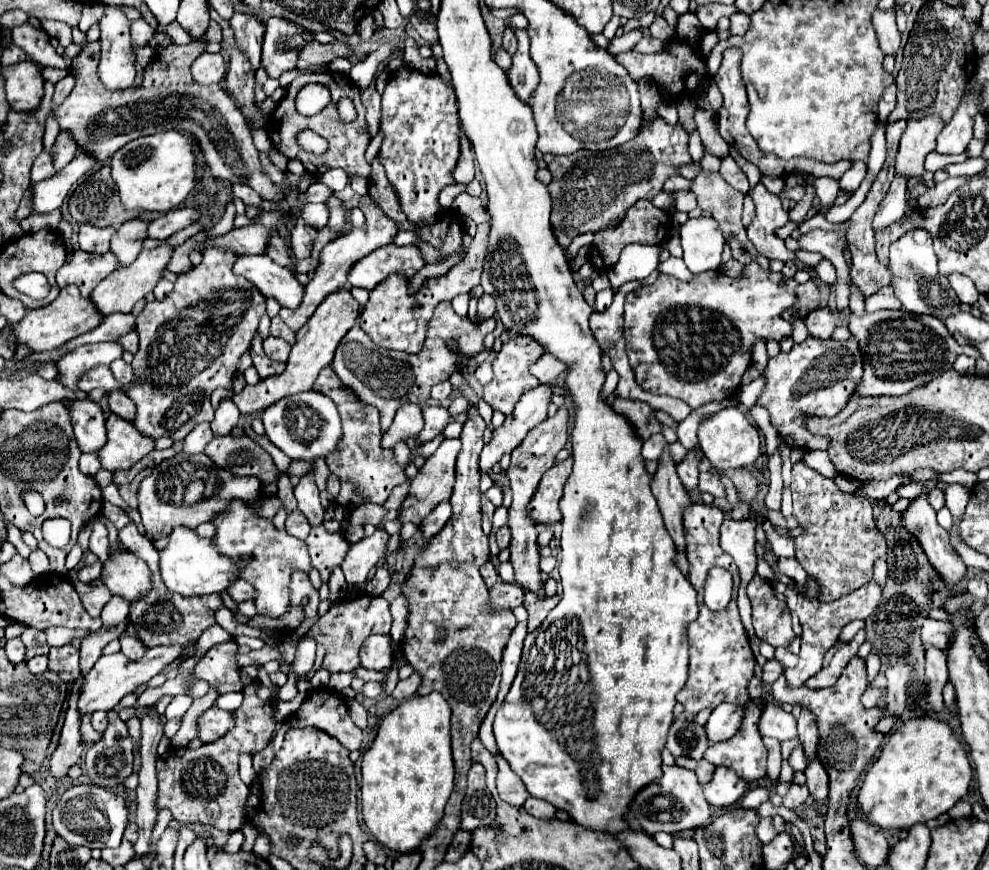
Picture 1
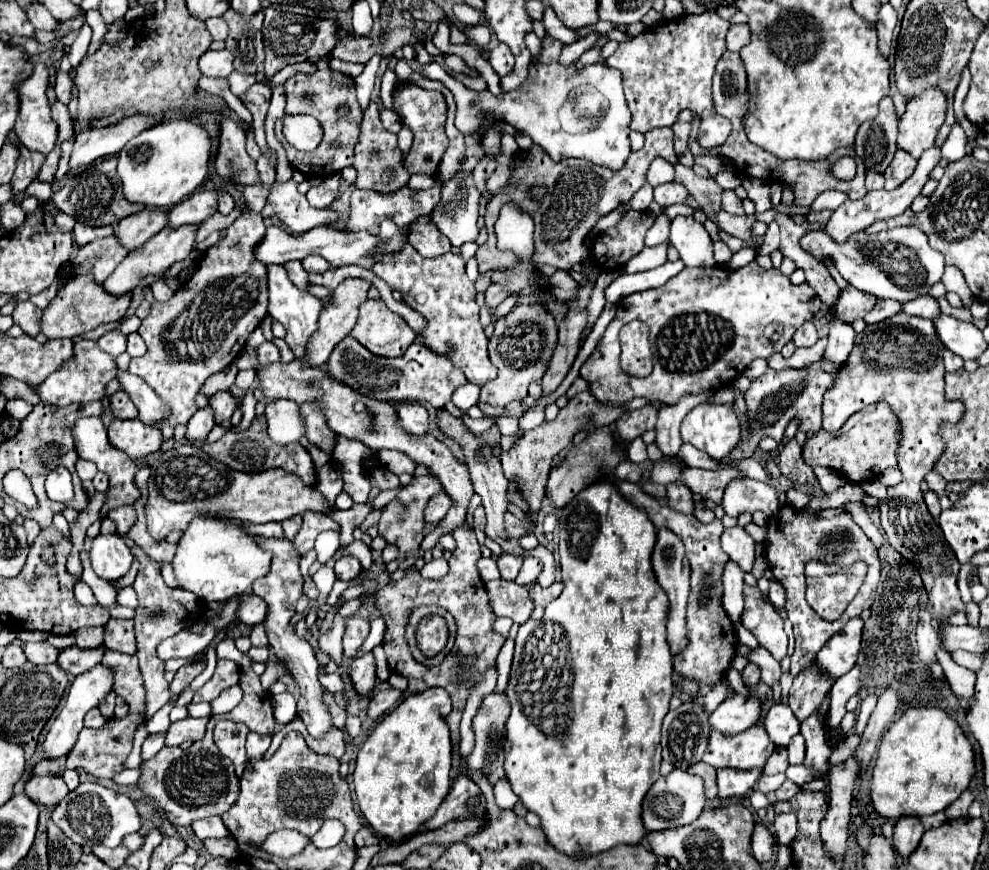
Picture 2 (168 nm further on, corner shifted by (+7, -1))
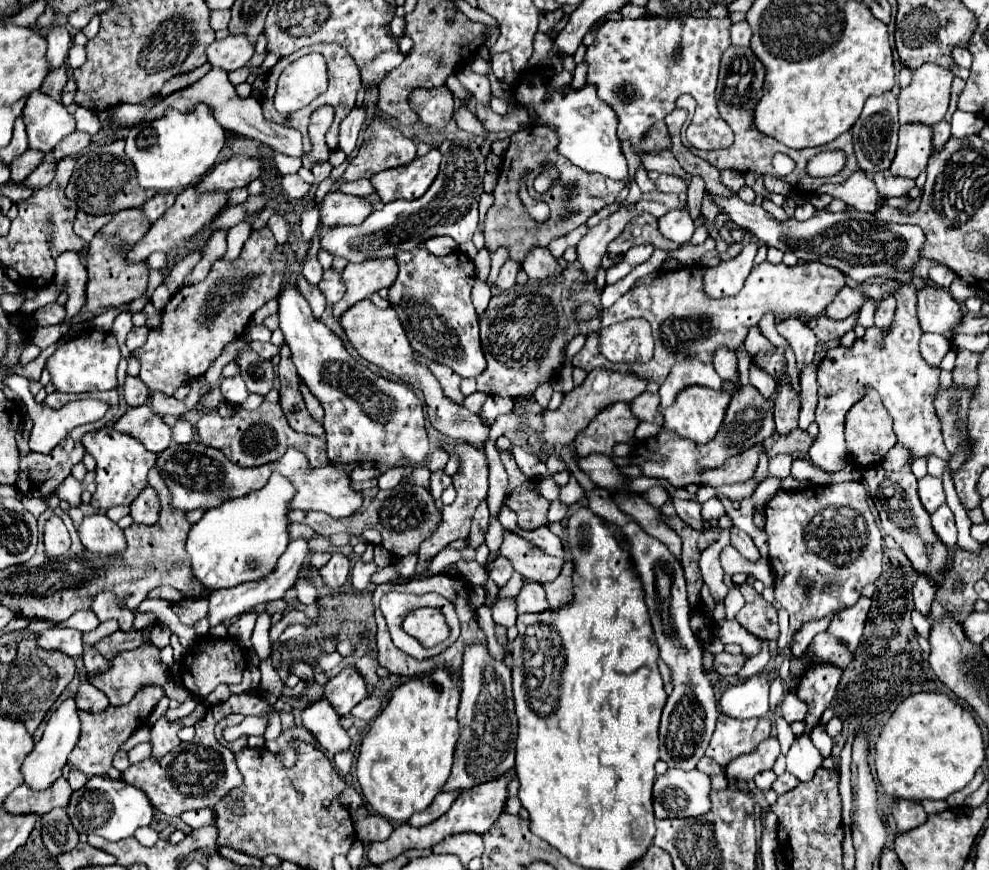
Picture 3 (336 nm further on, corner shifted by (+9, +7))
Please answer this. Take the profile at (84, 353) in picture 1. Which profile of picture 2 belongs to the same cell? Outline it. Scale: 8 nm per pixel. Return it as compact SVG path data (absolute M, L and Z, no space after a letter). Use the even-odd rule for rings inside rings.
M109 331L103 337L99 337L99 349L103 349L105 353L109 353L111 357L117 357L125 351L127 345L127 337L121 331Z

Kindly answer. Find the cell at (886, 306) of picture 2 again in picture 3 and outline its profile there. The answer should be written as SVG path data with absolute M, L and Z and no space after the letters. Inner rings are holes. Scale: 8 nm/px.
M887 297L885 301L879 303L879 307L875 311L875 325L881 331L889 331L889 327L893 325L893 315L895 315L895 299Z

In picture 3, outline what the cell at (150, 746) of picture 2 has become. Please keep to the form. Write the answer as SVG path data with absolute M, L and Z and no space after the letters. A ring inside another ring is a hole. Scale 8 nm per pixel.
M141 743L141 745L133 747L133 749L127 753L129 763L139 763L139 761L147 759L149 755L151 755L151 745L149 745L149 743Z

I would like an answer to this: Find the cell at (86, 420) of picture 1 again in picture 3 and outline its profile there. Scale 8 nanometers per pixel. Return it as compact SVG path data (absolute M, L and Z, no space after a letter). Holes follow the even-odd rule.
M103 427L99 431L83 435L83 445L97 461L97 469L95 469L97 489L91 495L93 509L107 511L117 505L133 503L133 499L137 499L137 495L147 487L147 473L155 465L157 455L153 455L151 451L145 451L143 443L139 443L131 435L115 431L113 427Z

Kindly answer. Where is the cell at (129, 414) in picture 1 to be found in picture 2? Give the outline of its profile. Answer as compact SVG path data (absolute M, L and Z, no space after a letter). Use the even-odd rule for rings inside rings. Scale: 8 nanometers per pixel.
M117 391L109 397L109 405L111 405L111 411L115 417L119 419L135 419L137 417L137 411L135 411L135 405L131 403L131 399L127 397L127 393L123 391Z

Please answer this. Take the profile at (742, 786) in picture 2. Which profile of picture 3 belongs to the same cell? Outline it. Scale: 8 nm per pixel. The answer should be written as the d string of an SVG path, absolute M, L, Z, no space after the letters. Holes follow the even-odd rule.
M771 735L771 739L765 739L753 753L741 755L735 761L731 761L725 767L725 773L729 779L745 779L745 781L753 779L757 773L771 769L779 753L781 753L779 741L775 735Z

